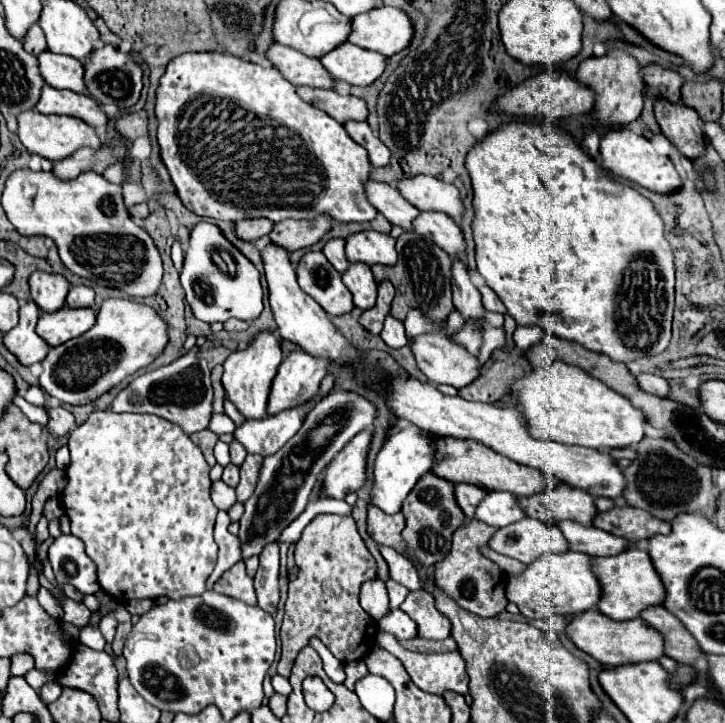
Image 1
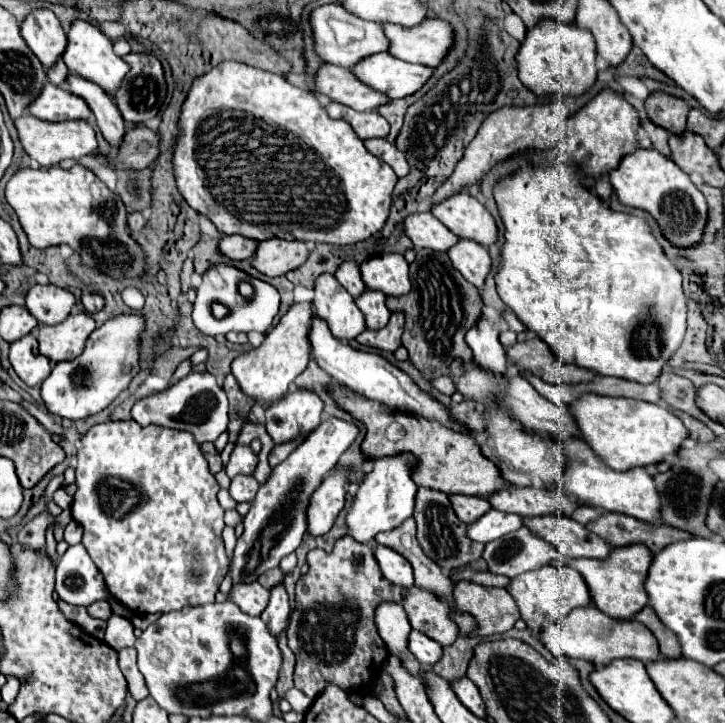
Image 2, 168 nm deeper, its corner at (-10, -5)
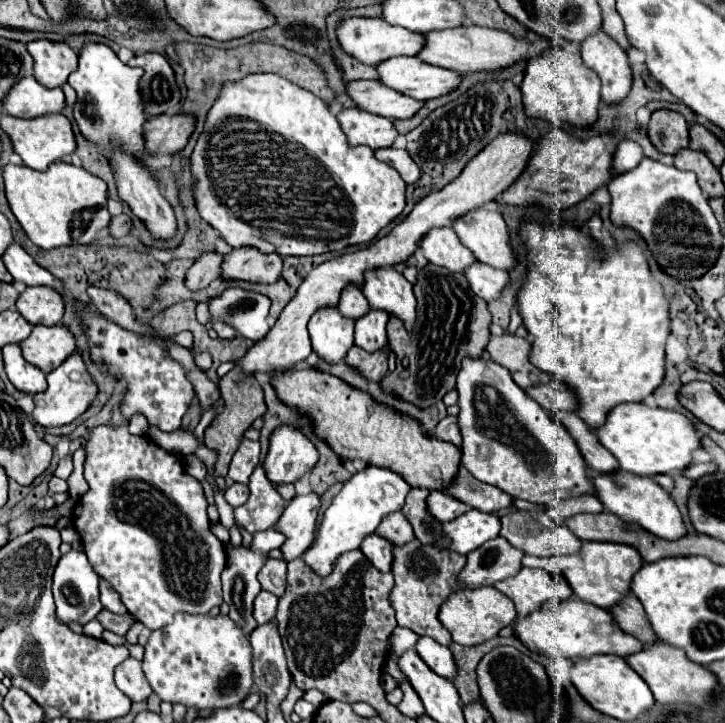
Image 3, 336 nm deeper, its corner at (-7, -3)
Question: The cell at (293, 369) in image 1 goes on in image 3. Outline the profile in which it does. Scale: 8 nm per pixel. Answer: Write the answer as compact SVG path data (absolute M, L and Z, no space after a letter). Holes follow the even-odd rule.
M281 426L271 434L263 470L273 484L295 484L315 468L317 460L315 446L299 430Z

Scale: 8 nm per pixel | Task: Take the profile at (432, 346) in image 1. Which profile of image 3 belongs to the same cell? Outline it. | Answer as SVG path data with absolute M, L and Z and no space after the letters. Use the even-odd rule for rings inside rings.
M553 414L561 424L565 424L565 428L569 430L569 434L575 438L583 458L587 460L587 466L595 472L617 472L619 464L615 460L615 456L601 446L601 442L597 440L595 432L591 432L587 428L587 424L575 414Z

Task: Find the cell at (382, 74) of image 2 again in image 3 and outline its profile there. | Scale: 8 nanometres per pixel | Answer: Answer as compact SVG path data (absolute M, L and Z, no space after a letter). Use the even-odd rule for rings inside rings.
M409 56L385 60L377 66L377 72L379 80L389 88L395 88L397 92L403 92L423 102L451 94L459 88L463 80L463 76L453 70L431 66L423 60Z

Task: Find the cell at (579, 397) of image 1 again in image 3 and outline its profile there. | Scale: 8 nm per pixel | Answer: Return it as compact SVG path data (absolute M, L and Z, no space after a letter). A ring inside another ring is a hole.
M643 402L619 404L615 406L607 422L595 430L599 442L613 452L619 460L621 470L633 472L637 476L655 476L655 474L675 474L685 470L691 464L693 452L701 446L701 438L695 432L695 426L687 416L675 410L649 408Z

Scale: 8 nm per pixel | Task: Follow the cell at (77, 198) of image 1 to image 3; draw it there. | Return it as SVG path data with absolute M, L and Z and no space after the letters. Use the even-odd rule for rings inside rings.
M53 162L45 172L7 164L3 168L3 180L5 194L15 218L23 226L29 240L43 250L71 244L89 244L93 236L105 230L111 220L105 208L107 184L73 164Z

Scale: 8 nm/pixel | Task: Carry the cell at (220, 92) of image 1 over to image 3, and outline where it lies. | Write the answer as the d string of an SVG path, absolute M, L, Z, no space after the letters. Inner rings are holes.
M251 74L239 82L227 82L223 86L221 96L217 98L217 102L207 114L205 130L199 136L197 146L193 150L191 172L197 180L195 198L197 198L197 210L201 218L209 222L215 230L219 230L223 240L231 244L233 248L251 246L251 248L259 248L265 254L277 252L279 256L315 256L323 252L341 252L347 246L371 242L379 234L379 230L385 228L389 222L393 222L405 208L405 186L407 184L403 182L399 172L387 166L385 162L379 162L371 148L365 148L365 146L351 148L345 132L339 126L339 120L329 112L329 106L321 98L317 98L309 90L303 90L295 86L293 82L281 76L275 76L275 74Z

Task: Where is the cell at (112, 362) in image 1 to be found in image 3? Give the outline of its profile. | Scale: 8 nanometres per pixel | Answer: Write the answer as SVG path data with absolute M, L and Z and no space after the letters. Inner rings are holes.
M73 352L59 368L55 368L51 374L47 374L47 382L49 388L45 392L39 392L33 396L35 400L35 408L33 408L33 422L41 424L43 428L51 428L51 426L63 426L73 422L77 416L81 416L91 402L97 396L97 388L89 376L89 372L85 370L85 364L81 360L81 356L77 352Z

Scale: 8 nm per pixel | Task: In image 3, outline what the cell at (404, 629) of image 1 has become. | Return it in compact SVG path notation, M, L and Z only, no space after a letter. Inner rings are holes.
M423 636L419 638L417 646L415 646L417 654L423 658L423 662L435 670L435 674L447 678L447 680L453 680L457 676L457 668L455 668L455 660L451 656L451 650L447 646L441 646L437 644L435 640Z

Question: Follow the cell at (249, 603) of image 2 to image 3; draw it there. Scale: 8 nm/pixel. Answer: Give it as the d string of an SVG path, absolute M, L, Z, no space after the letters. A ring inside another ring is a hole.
M261 590L259 596L255 598L255 610L253 610L257 624L271 622L275 618L275 612L277 612L277 598L271 592Z

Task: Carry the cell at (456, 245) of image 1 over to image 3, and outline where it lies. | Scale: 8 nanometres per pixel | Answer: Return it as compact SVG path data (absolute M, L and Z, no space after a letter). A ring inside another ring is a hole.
M477 262L477 264L469 266L465 276L471 284L471 290L479 298L483 298L485 302L493 302L493 300L501 298L503 290L509 286L509 274L507 272L491 268L483 262Z

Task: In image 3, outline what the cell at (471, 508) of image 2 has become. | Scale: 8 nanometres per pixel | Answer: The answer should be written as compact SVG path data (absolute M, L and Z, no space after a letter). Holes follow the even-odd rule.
M433 490L429 496L427 496L427 510L431 512L431 516L435 516L435 520L439 520L441 524L443 522L451 522L455 520L457 516L469 512L471 508L455 498L451 498L449 494L445 492L437 492Z

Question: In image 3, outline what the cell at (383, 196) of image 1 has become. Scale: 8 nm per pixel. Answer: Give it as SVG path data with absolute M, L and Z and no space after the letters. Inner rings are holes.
M433 228L419 248L433 264L439 264L449 272L465 274L465 270L477 262L475 254L461 244L453 228Z

